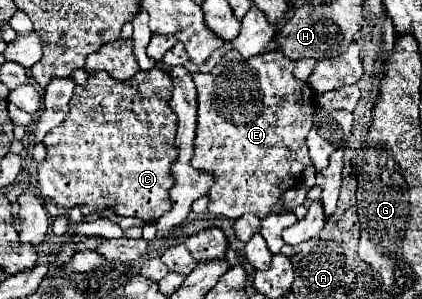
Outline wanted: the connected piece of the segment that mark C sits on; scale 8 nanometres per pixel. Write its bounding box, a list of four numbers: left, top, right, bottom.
[39,68,177,222]

